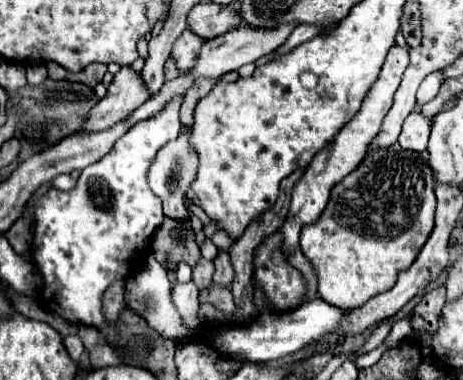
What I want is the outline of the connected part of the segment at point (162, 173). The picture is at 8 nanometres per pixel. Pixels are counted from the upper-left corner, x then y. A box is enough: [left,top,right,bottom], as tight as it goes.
[147,130,199,218]

